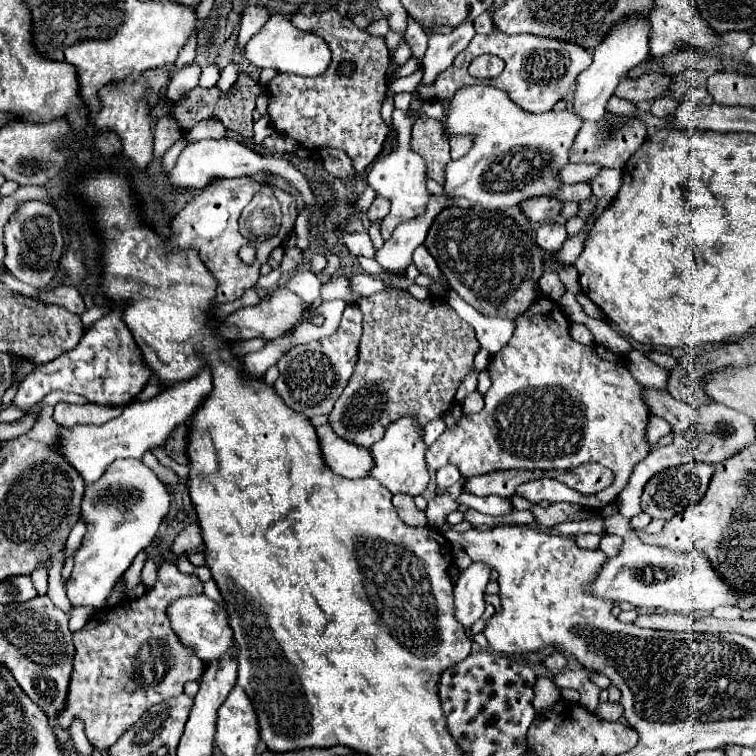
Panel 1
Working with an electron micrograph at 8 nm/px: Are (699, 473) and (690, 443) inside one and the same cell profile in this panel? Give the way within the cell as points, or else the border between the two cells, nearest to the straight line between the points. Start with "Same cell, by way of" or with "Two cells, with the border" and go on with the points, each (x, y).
Two cells, with the border (642, 511), (640, 503), (643, 490), (647, 482), (655, 474), (672, 467), (690, 464), (691, 462), (714, 465)

